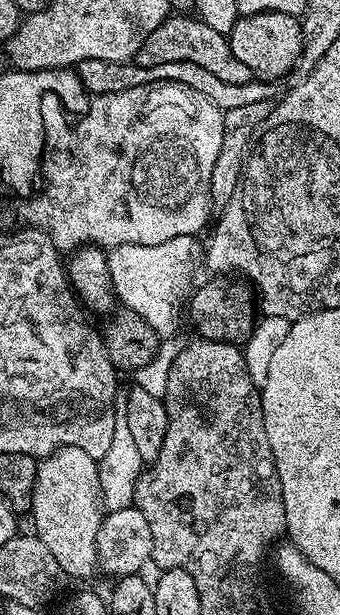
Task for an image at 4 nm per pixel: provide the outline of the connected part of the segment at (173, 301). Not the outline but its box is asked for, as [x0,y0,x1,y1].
[107,235,195,339]

